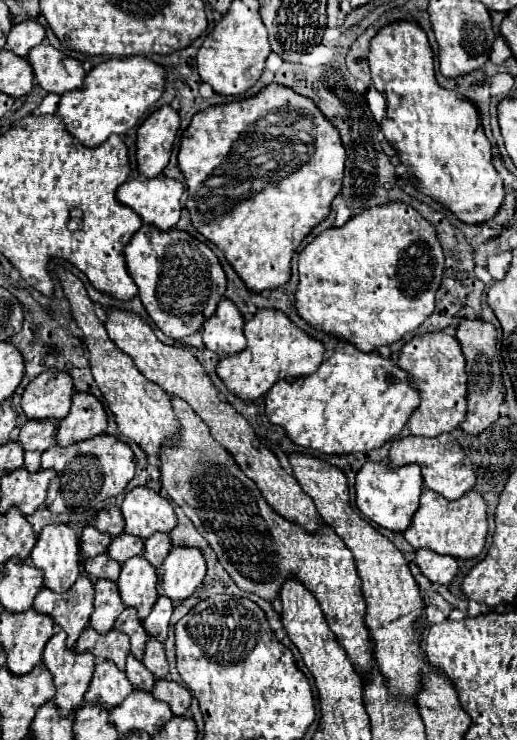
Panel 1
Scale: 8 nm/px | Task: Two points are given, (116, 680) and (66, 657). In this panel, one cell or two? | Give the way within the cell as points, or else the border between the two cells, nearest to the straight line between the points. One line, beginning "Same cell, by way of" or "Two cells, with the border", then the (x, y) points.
Two cells, with the border (84, 702), (84, 695), (85, 692), (87, 692), (87, 688), (89, 688), (89, 684), (91, 683), (97, 660)

